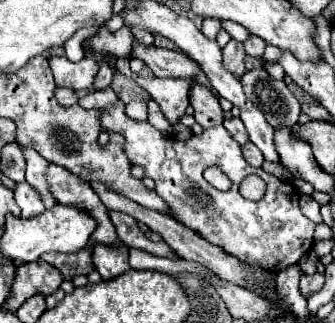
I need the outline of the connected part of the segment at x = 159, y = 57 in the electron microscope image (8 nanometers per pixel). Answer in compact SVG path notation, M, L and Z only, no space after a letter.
M141 42L133 44L129 58L143 60L157 78L197 78L197 72L201 70L195 60L179 50L145 46Z

